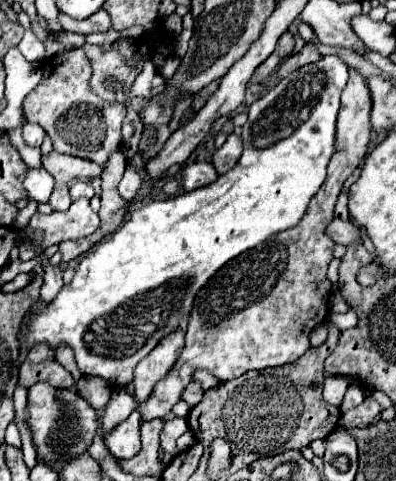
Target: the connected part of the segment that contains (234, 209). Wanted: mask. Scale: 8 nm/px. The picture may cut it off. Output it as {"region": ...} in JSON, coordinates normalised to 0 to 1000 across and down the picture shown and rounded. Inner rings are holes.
{"region":[[[821,116],[684,179],[629,220],[629,249],[609,283],[619,312],[598,345],[528,387],[341,432],[316,470],[280,495],[255,499],[245,520],[205,541],[174,599],[159,599],[104,653],[78,661],[73,711],[119,711],[134,723],[164,711],[184,723],[205,778],[255,782],[280,794],[285,807],[321,807],[336,794],[341,761],[417,699],[452,686],[457,665],[482,653],[503,603],[563,549],[664,507],[679,491],[720,482],[760,462],[785,412],[821,378],[831,333],[851,316],[856,200],[876,162],[871,129],[851,116]],[[806,146],[826,154],[826,166],[780,166],[780,154]]]}

